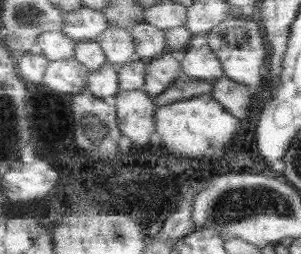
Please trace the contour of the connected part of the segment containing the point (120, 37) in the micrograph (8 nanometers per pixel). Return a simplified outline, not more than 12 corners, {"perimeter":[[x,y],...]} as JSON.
{"perimeter":[[109,26],[98,41],[108,62],[139,59],[130,29]]}

